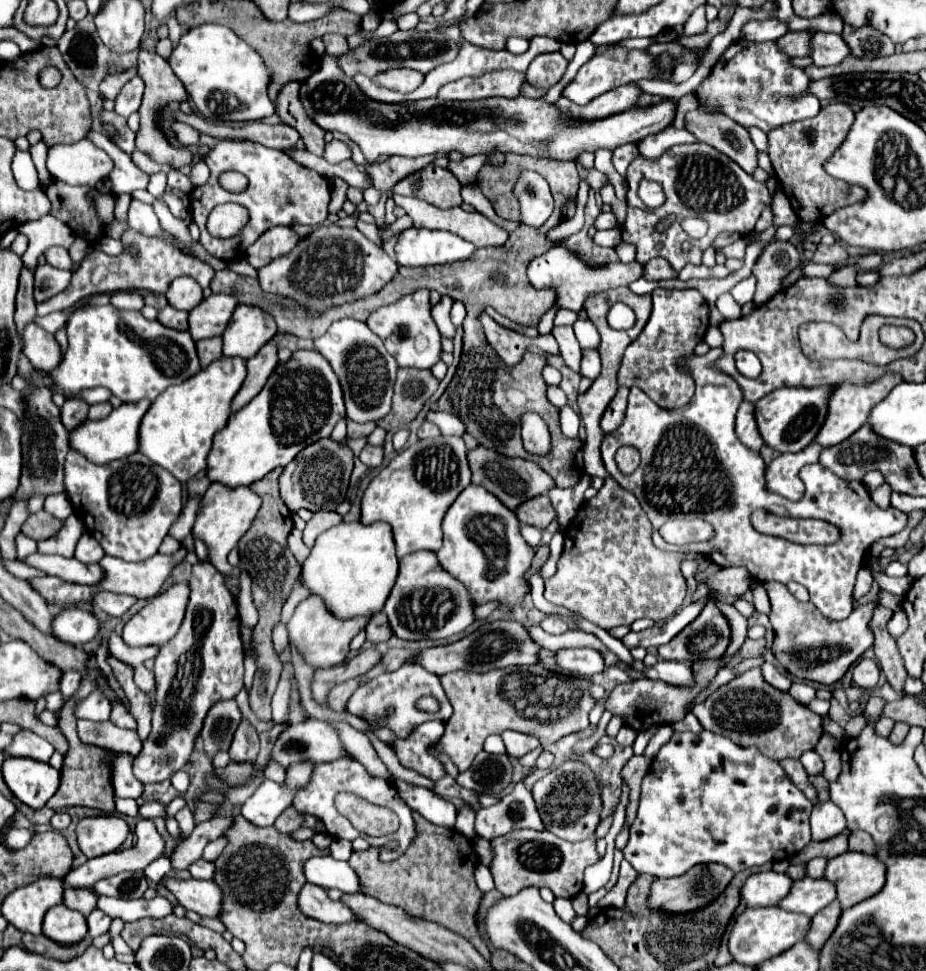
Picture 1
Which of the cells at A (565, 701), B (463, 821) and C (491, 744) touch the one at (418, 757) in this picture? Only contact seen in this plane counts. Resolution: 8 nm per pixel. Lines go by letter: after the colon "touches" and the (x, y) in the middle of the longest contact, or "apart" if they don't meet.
A: touches (442, 735)
B: apart
C: apart

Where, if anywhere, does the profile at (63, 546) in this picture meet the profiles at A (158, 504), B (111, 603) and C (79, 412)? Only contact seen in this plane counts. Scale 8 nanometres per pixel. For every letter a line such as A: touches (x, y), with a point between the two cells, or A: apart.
A: touches (81, 521)
B: apart
C: apart

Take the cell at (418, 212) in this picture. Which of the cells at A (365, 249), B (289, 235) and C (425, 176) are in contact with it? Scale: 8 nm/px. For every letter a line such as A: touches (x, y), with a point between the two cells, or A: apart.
A: apart
B: apart
C: touches (425, 201)

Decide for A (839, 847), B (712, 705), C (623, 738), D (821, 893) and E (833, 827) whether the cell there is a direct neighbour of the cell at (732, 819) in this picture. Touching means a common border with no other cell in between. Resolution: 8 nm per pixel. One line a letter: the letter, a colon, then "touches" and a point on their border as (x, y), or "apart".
A: touches (801, 850)
B: touches (742, 746)
C: apart
D: apart
E: touches (809, 821)

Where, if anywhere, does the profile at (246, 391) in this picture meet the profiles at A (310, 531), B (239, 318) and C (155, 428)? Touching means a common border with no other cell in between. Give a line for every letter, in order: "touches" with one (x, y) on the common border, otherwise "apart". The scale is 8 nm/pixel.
A: apart
B: touches (261, 348)
C: touches (240, 388)

